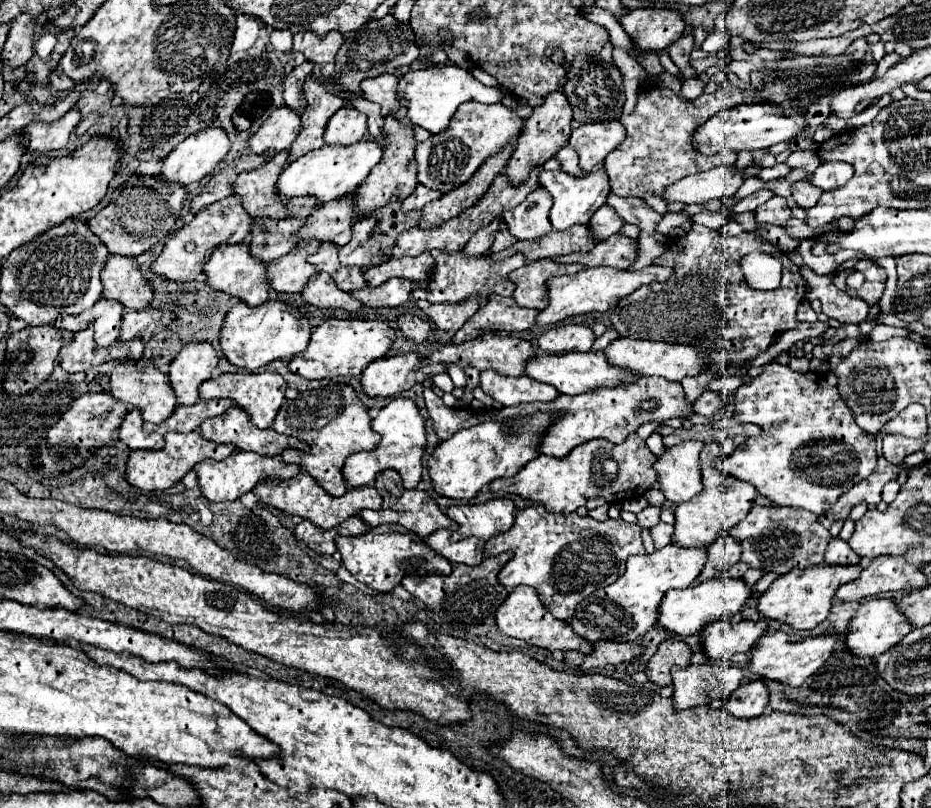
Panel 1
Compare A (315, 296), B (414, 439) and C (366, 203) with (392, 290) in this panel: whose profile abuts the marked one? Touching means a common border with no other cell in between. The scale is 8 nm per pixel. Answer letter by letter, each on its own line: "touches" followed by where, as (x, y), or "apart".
A: touches (356, 298)
B: apart
C: apart

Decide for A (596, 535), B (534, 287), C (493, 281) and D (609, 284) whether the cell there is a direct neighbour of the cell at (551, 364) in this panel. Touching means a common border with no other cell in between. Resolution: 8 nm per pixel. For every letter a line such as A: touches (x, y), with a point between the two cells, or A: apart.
A: apart
B: apart
C: apart
D: apart

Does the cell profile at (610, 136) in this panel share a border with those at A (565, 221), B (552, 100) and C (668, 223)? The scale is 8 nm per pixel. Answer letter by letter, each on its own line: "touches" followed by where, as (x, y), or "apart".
A: touches (595, 168)
B: touches (570, 134)
C: apart

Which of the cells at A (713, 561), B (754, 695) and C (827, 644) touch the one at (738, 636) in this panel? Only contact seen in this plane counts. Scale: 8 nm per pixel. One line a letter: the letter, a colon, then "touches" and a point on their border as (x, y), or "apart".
A: apart
B: apart
C: touches (758, 641)

